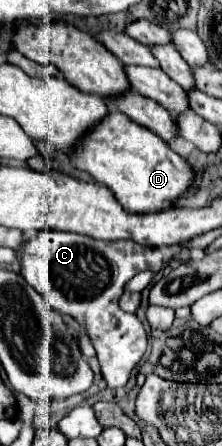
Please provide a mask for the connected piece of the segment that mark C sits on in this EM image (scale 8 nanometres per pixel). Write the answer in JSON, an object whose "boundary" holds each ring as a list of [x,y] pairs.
{"boundary":[[[40,231],[34,239],[26,241],[22,247],[22,277],[26,279],[26,283],[30,287],[34,287],[48,303],[48,307],[60,315],[70,315],[74,317],[80,327],[86,331],[86,335],[90,337],[96,355],[98,355],[98,363],[100,363],[100,371],[102,377],[106,381],[108,387],[124,387],[130,379],[132,369],[140,363],[142,355],[146,353],[148,347],[148,335],[146,329],[142,325],[142,321],[138,321],[136,315],[124,313],[118,305],[120,295],[124,293],[126,283],[140,271],[152,269],[158,271],[162,269],[162,251],[158,247],[146,247],[140,245],[136,241],[98,241],[92,239],[88,235],[80,235],[80,233],[70,233],[70,231]]]}

